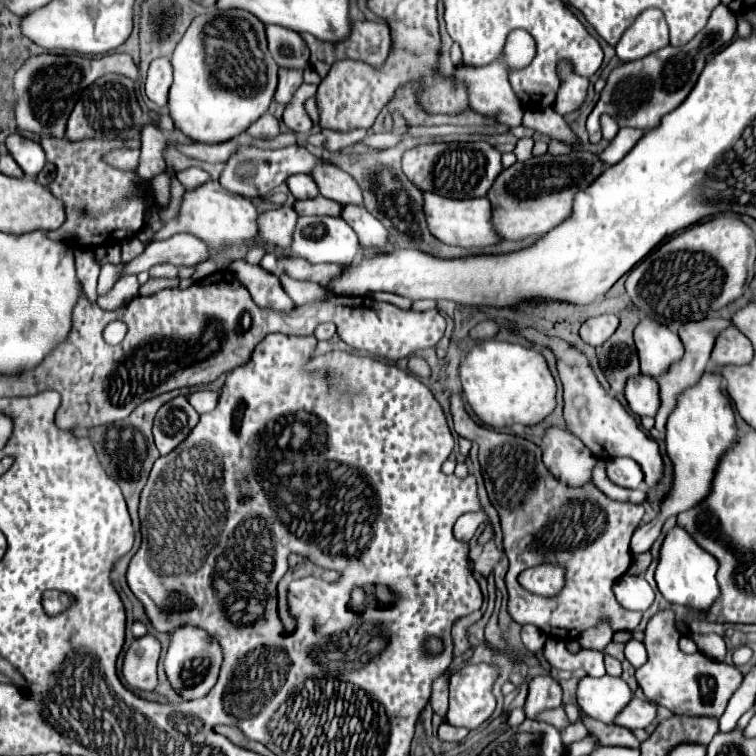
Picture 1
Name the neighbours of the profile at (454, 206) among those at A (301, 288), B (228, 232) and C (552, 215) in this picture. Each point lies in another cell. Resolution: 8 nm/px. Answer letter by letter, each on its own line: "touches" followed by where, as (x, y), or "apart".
A: apart
B: apart
C: touches (490, 218)

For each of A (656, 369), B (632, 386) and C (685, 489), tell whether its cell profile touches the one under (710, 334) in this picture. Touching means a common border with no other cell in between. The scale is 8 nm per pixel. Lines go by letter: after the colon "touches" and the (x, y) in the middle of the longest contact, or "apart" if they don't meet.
A: touches (679, 359)
B: touches (659, 397)
C: touches (680, 394)

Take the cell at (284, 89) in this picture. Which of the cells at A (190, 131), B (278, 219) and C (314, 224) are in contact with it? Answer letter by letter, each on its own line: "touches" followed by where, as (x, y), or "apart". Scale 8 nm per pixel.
A: touches (276, 83)
B: apart
C: apart

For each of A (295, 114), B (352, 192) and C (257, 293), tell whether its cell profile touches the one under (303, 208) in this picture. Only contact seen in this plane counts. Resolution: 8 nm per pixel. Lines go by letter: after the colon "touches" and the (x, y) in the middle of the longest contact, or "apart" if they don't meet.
A: apart
B: touches (331, 199)
C: apart

